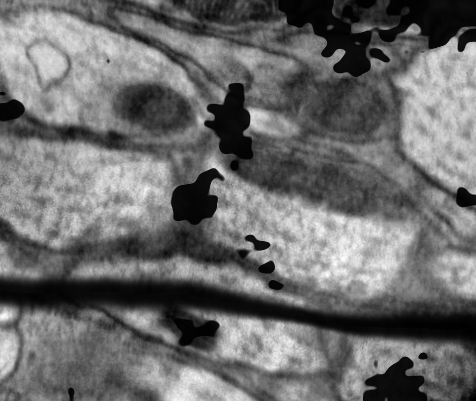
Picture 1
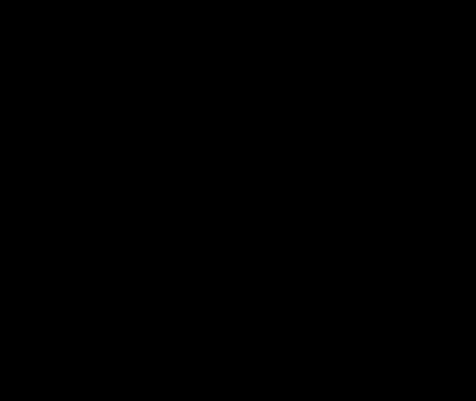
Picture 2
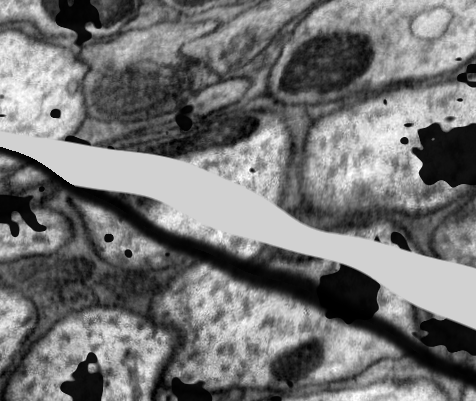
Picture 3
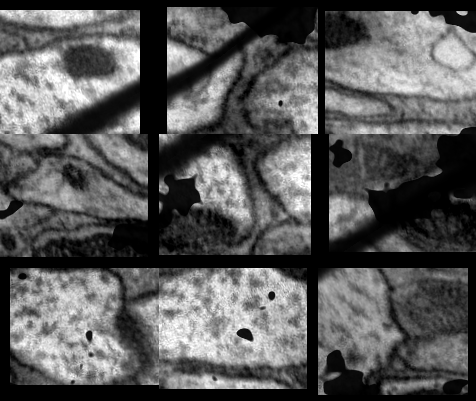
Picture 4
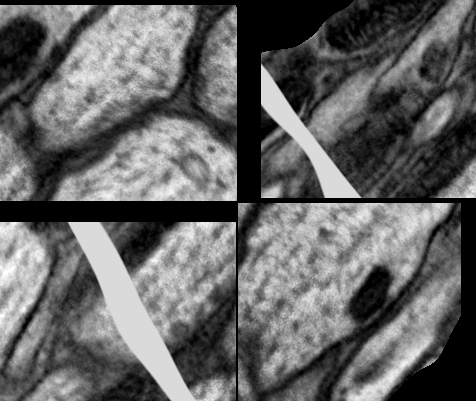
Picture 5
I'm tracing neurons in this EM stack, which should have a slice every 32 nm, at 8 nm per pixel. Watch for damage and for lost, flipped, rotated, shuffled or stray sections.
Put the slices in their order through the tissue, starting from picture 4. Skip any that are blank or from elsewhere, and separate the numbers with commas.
4, 1, 5, 3

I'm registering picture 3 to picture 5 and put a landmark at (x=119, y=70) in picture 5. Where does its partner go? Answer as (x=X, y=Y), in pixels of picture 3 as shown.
(x=401, y=152)

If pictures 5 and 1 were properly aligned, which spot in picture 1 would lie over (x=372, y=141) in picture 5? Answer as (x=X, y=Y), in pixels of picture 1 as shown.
(x=318, y=102)

